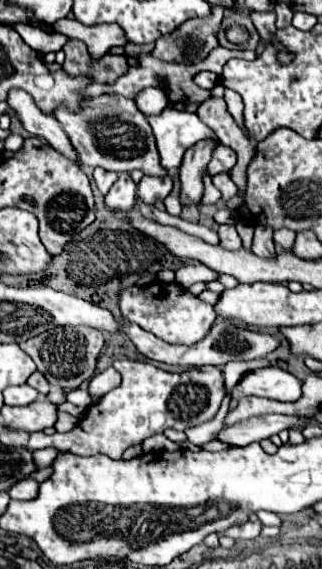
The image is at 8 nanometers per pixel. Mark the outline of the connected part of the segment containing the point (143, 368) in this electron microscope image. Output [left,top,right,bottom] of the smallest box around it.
[27,359,223,459]

